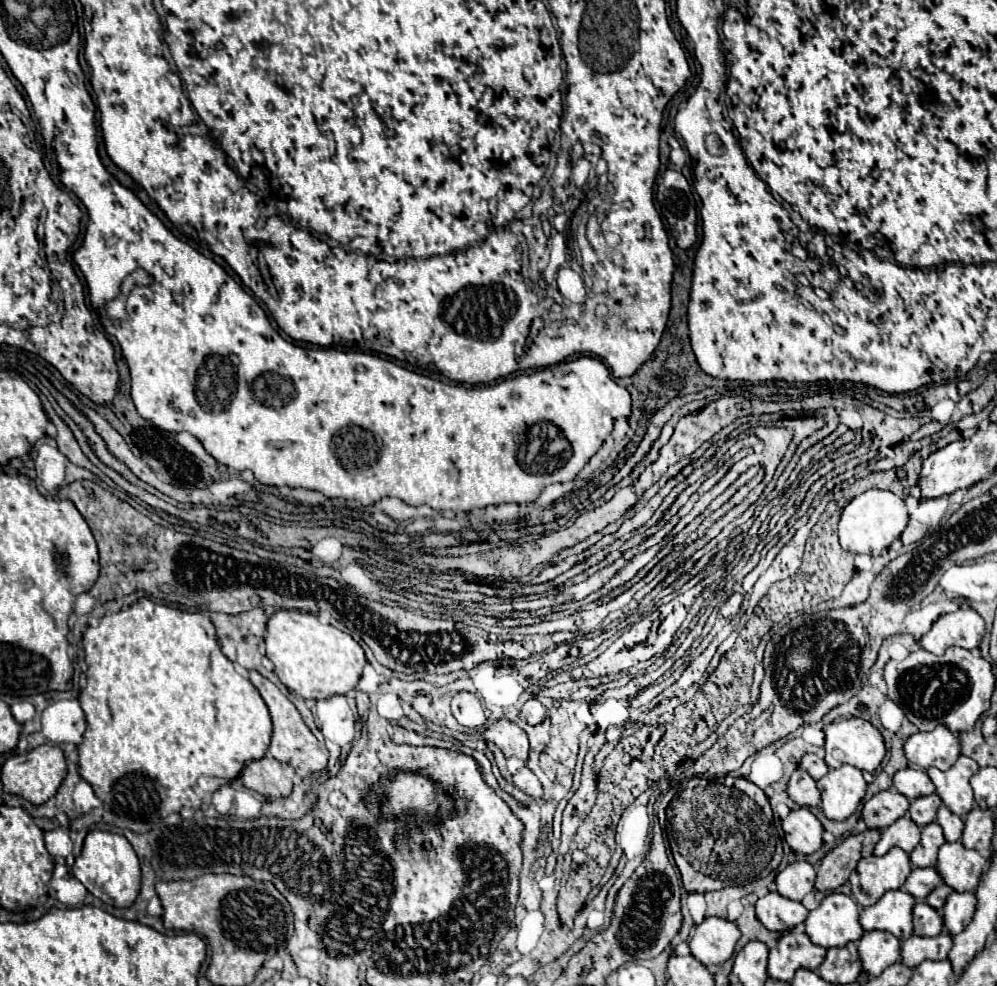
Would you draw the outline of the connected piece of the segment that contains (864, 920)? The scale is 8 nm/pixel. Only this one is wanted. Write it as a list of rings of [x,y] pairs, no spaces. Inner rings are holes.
[[[889,890],[885,896],[861,910],[859,924],[863,930],[883,930],[895,934],[899,940],[907,940],[913,934],[913,906],[915,898],[903,890]]]

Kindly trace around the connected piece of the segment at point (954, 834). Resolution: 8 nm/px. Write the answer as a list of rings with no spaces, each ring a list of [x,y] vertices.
[[[941,806],[937,810],[937,824],[943,828],[943,834],[945,834],[945,840],[947,842],[957,842],[961,838],[961,832],[963,832],[963,822],[957,814],[953,814],[947,806]]]

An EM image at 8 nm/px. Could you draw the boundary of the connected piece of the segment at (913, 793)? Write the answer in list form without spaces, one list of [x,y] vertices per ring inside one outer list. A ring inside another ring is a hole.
[[[911,768],[899,770],[893,776],[893,786],[897,788],[897,792],[901,792],[909,800],[923,798],[935,792],[935,786],[929,780],[929,776],[923,770],[911,770]]]

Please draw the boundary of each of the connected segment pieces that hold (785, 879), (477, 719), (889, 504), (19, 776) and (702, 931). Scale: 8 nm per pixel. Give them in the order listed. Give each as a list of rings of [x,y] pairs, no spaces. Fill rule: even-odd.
[[[797,860],[789,864],[775,878],[777,892],[783,898],[789,898],[795,902],[799,902],[805,894],[809,894],[813,890],[813,884],[815,884],[815,868],[805,860]]]
[[[471,692],[455,694],[453,700],[451,700],[451,712],[453,712],[455,720],[465,728],[475,730],[475,728],[485,726],[485,722],[487,722],[479,698],[475,694],[471,694]]]
[[[867,490],[843,508],[839,520],[839,542],[843,550],[853,554],[879,554],[881,550],[889,548],[895,538],[901,536],[907,526],[907,518],[909,514],[903,498],[887,490]]]
[[[41,744],[31,752],[15,754],[1,768],[3,790],[7,794],[17,794],[17,796],[21,796],[33,804],[47,802],[57,792],[57,788],[61,786],[65,774],[67,774],[67,764],[65,764],[63,750],[59,746],[51,746],[51,744]]]
[[[705,918],[689,938],[691,954],[705,966],[723,964],[731,958],[741,932],[737,924],[721,918]]]

